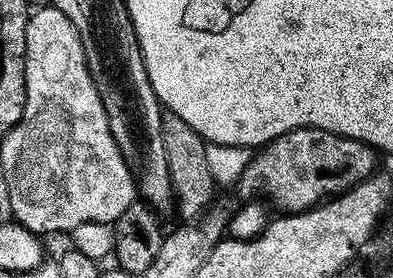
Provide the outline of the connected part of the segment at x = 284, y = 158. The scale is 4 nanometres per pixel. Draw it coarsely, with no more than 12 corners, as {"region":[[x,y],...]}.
{"region":[[301,126],[261,147],[246,200],[308,210],[375,173],[374,147]]}

